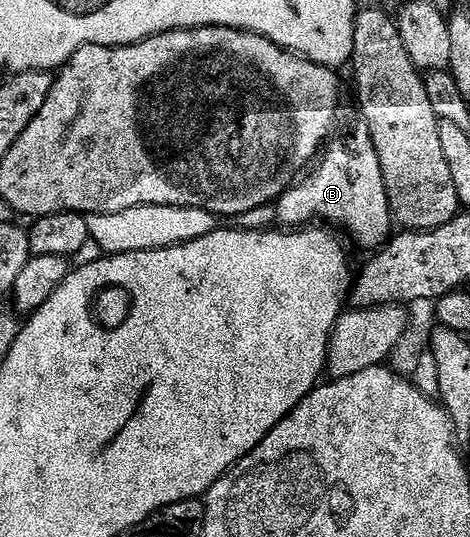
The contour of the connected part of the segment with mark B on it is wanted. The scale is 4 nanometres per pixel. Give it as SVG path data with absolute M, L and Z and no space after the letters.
M357 125L354 131L338 139L337 136L330 138L323 151L316 166L277 198L277 223L285 229L301 229L321 221L317 219L326 219L330 228L342 227L355 242L373 247L369 249L380 248L390 238L395 220L387 201L383 169L379 169L379 153L375 141L371 141L371 133L364 125Z

